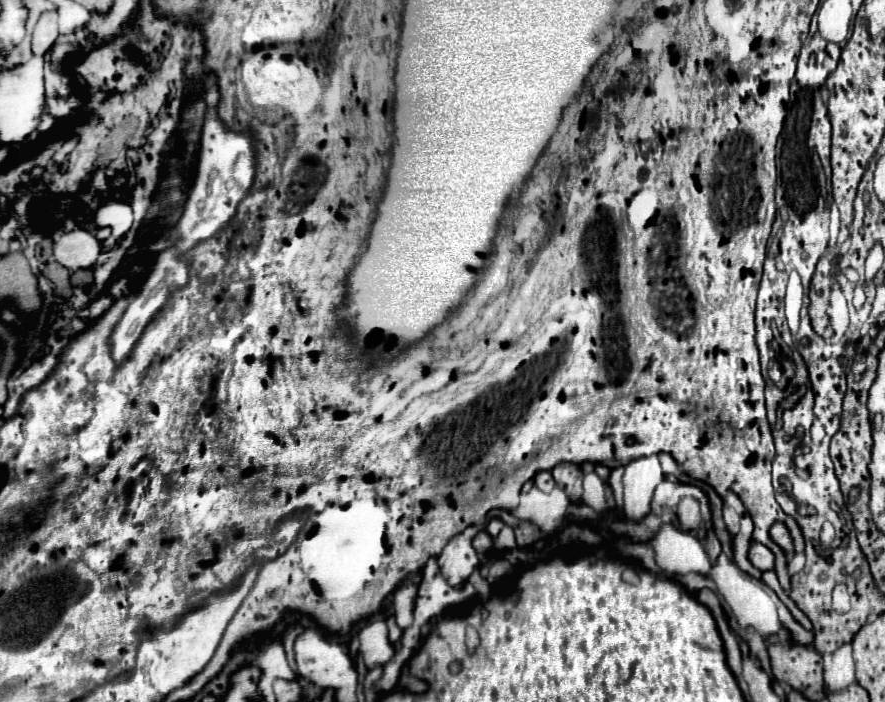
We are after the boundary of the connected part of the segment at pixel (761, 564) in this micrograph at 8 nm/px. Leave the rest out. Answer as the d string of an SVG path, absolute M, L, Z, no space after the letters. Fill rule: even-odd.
M753 541L751 549L749 549L749 559L751 559L751 563L759 571L773 571L773 563L775 563L773 553L765 545L761 545L761 543L755 543Z

